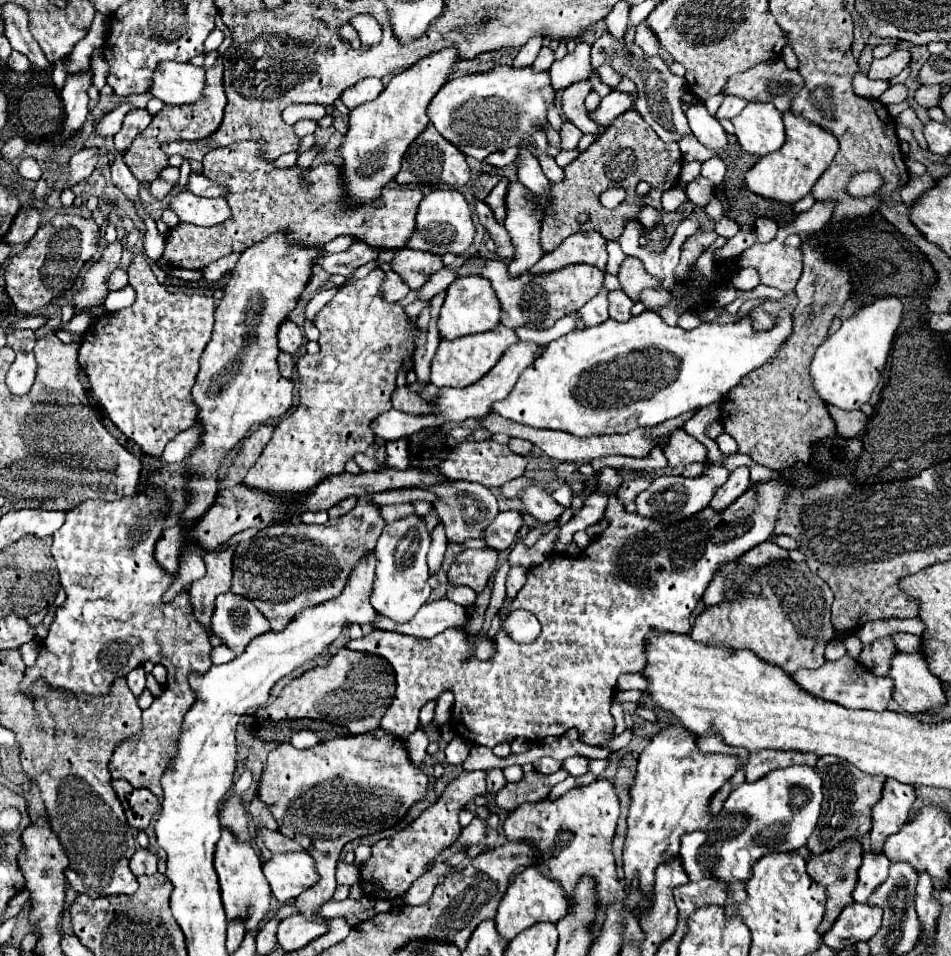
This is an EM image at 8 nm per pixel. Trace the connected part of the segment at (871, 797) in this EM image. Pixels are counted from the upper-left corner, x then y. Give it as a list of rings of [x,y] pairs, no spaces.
[[[820,757],[816,763],[816,771],[822,777],[822,787],[824,787],[824,801],[822,801],[822,813],[818,827],[814,829],[812,837],[808,839],[808,849],[810,853],[822,853],[832,849],[842,841],[842,837],[854,837],[854,835],[864,835],[872,827],[872,807],[880,801],[882,789],[886,779],[880,775],[868,775],[862,773],[858,767],[852,763],[840,759],[840,757]]]

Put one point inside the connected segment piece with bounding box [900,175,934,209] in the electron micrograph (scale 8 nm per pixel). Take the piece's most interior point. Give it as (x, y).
(918, 186)

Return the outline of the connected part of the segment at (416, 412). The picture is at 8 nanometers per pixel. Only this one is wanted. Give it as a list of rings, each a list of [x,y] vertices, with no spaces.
[[[400,387],[392,393],[392,407],[394,409],[400,409],[402,413],[408,413],[408,415],[414,415],[414,417],[420,417],[420,415],[432,415],[434,413],[434,405],[424,401],[418,393],[410,391],[408,387]]]

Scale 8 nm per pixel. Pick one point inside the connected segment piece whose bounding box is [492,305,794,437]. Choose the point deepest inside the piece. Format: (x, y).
(615, 377)

